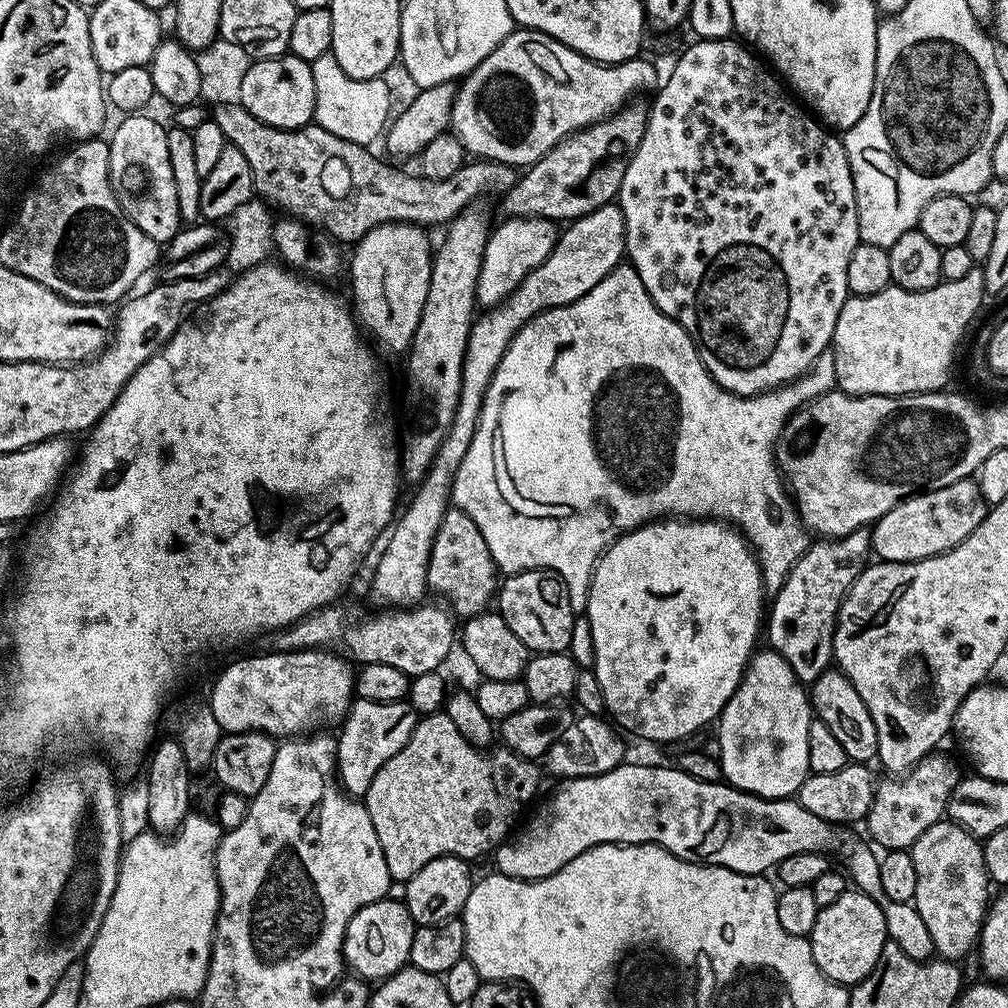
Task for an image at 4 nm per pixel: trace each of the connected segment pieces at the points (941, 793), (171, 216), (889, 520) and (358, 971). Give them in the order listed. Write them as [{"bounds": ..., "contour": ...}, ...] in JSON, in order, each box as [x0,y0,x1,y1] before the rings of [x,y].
[{"bounds":[866,750,962,850],"contour":[[[937,750],[931,756],[924,756],[903,778],[884,778],[876,785],[876,797],[866,817],[868,832],[881,844],[884,850],[908,850],[914,841],[921,836],[930,826],[945,819],[948,803],[953,790],[960,784],[962,773],[960,768],[948,756],[943,756],[943,751]]]},{"bounds":[108,114,182,246],"contour":[[[128,114],[108,140],[110,150],[110,174],[108,180],[112,184],[112,189],[117,200],[120,201],[122,210],[146,234],[157,244],[164,246],[168,241],[175,238],[180,233],[182,221],[178,210],[178,190],[174,190],[174,174],[170,170],[170,153],[166,150],[166,128],[158,121],[151,120],[148,114]]]},{"bounds":[871,479,988,563],"contour":[[[975,479],[929,489],[901,500],[871,527],[872,550],[883,563],[922,561],[960,545],[985,520],[988,505]]]},{"bounds":[344,898,418,982],"contour":[[[385,898],[373,904],[362,906],[362,910],[358,910],[358,914],[354,914],[354,918],[350,918],[350,922],[346,926],[346,934],[344,935],[344,963],[348,965],[355,975],[365,982],[373,982],[372,980],[383,982],[409,963],[410,942],[414,942],[414,934],[418,925],[413,922],[410,910],[404,905],[403,899],[392,899]]]}]

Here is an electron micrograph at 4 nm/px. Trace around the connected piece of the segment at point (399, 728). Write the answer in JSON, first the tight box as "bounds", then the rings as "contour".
{"bounds":[336,699,418,798],"contour":[[[353,699],[348,715],[339,725],[336,741],[336,774],[340,787],[349,796],[362,798],[366,790],[370,790],[374,774],[378,774],[380,767],[406,746],[410,734],[414,734],[417,719],[418,713],[404,700],[379,704]]]}

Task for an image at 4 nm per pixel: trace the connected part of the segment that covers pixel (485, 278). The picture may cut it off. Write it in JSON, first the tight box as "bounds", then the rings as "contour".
{"bounds":[476,216,558,309],"contour":[[[513,216],[503,219],[488,234],[486,250],[482,254],[482,270],[478,270],[476,303],[481,309],[495,308],[552,253],[558,228],[555,223],[541,216]]]}

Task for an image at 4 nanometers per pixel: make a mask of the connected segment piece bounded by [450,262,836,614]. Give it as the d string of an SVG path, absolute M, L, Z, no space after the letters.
M621 263L606 278L602 278L602 282L598 282L598 286L594 286L594 290L590 290L582 298L578 298L574 302L570 302L561 308L551 308L545 312L540 312L530 322L526 322L526 326L522 326L522 330L518 330L518 334L510 342L510 346L506 350L506 354L502 354L502 362L498 362L498 370L494 370L494 378L490 382L490 386L486 390L486 398L480 407L480 417L478 418L478 426L474 438L470 442L470 450L466 450L466 458L462 458L462 466L456 468L456 474L452 477L452 486L450 489L450 500L455 507L461 508L470 519L474 522L474 526L478 526L478 530L482 534L482 538L486 538L486 546L490 550L490 554L494 558L497 569L501 573L511 574L513 572L535 572L543 570L553 573L564 581L570 594L570 602L572 603L573 613L580 614L587 609L588 606L588 587L592 585L592 572L596 569L596 562L603 556L604 551L612 545L619 536L626 532L632 532L635 528L641 528L644 524L650 524L654 520L661 518L699 518L701 520L718 520L721 522L731 522L739 531L743 532L744 539L752 546L752 551L756 554L756 559L760 561L760 573L764 576L764 586L769 593L776 593L786 582L786 578L790 574L792 567L798 562L798 558L802 558L802 554L810 543L810 533L802 523L800 513L786 487L785 481L782 479L782 473L776 462L776 445L782 434L782 430L786 426L788 419L795 412L800 411L806 404L812 403L825 396L827 392L836 388L836 371L834 370L834 358L831 351L822 353L812 367L796 380L790 381L788 384L782 384L779 388L772 388L768 392L760 392L756 396L739 396L733 392L727 392L720 383L704 369L703 362L700 361L700 355L696 349L696 343L690 338L688 331L678 322L674 322L662 310L658 310L658 306L650 298L650 294L646 290L646 286L642 286L642 278L638 278L635 268L631 263Z

